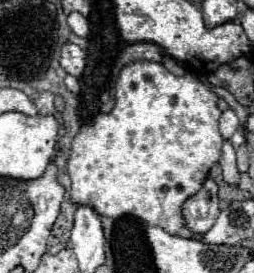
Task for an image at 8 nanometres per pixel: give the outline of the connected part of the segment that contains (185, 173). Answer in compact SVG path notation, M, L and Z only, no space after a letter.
M137 61L123 67L115 87L115 107L111 113L99 113L89 125L83 125L73 139L69 155L71 177L71 203L89 205L97 215L107 217L137 217L153 227L161 227L171 235L183 225L181 205L195 195L211 165L219 161L223 137L217 129L221 111L217 109L217 95L203 85L193 73L177 77L169 73L161 63Z

